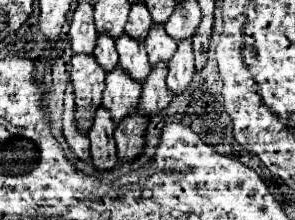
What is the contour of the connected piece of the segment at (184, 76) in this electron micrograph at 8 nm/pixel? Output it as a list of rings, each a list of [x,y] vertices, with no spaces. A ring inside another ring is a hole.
[[[179,40],[179,42],[177,42],[175,56],[171,56],[171,60],[167,62],[167,68],[169,68],[167,86],[169,86],[175,94],[183,92],[183,90],[189,86],[191,76],[193,76],[193,72],[195,72],[193,52],[191,52],[191,40]]]

